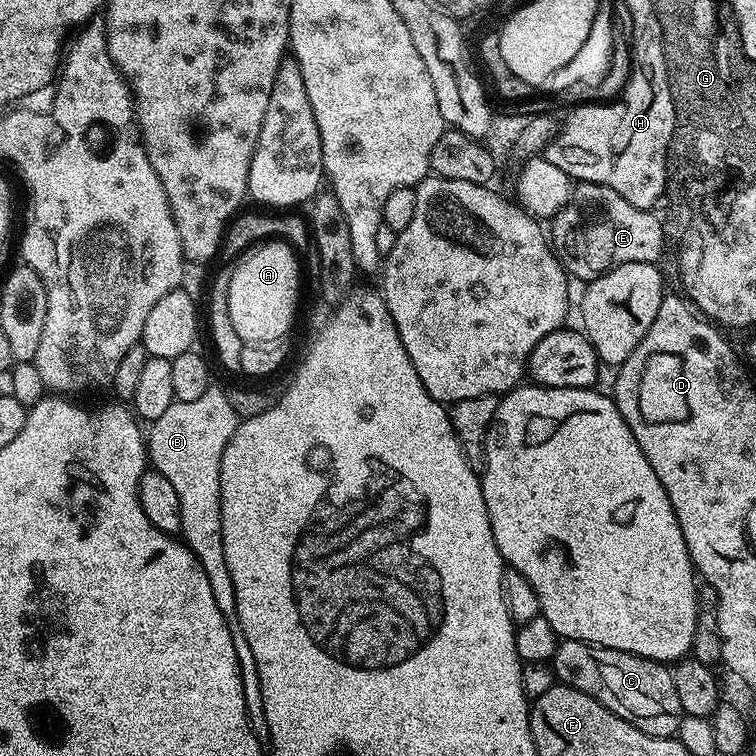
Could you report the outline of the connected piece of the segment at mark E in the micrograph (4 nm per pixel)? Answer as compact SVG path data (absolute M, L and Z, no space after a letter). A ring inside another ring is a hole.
M577 183L571 200L552 217L550 227L550 243L565 272L583 282L597 280L603 272L630 262L656 264L663 255L664 242L649 209L626 202L626 198L622 198L618 190L610 190L610 186Z

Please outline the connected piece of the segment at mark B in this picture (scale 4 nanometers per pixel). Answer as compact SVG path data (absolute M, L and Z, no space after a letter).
M213 386L194 402L176 400L165 410L162 418L151 421L146 432L146 449L152 459L151 467L161 472L174 485L178 493L178 506L182 510L180 532L188 549L196 556L196 561L206 570L210 590L214 590L214 602L230 626L230 638L234 638L234 654L238 654L238 666L242 674L242 690L252 692L260 684L252 684L252 672L258 672L254 666L254 654L242 626L238 622L238 610L234 598L234 582L230 578L230 566L226 566L226 550L222 546L222 514L220 513L220 467L226 442L234 434L238 423L233 407L227 402L227 394Z

